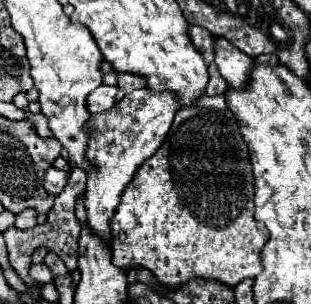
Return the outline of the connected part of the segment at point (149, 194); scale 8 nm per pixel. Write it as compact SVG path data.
M202 95L196 99L196 105L176 113L162 147L140 165L124 189L116 217L112 219L112 235L112 263L116 267L146 267L168 287L178 287L192 277L214 277L228 287L248 277L256 279L262 271L260 251L268 241L268 229L254 219L254 175L248 145L244 143L238 119L228 109L224 95Z

